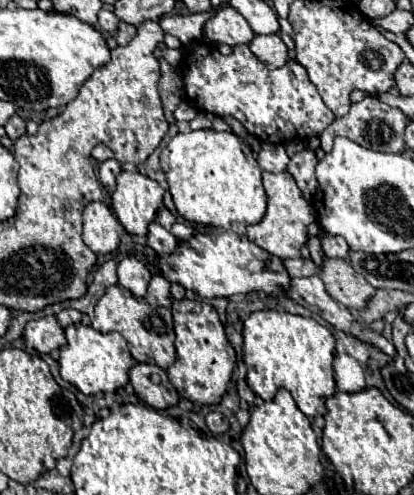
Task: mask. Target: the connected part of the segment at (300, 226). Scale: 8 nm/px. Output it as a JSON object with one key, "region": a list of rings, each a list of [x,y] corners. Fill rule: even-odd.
{"region":[[[263,172],[263,186],[267,192],[267,212],[265,218],[259,224],[247,226],[247,236],[251,242],[267,250],[269,254],[275,254],[279,258],[299,258],[301,246],[307,242],[307,226],[315,222],[315,214],[311,204],[303,198],[299,192],[293,176],[289,172],[271,174]]]}

